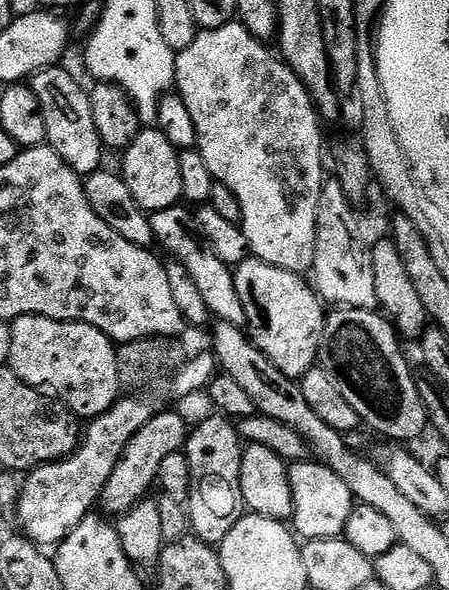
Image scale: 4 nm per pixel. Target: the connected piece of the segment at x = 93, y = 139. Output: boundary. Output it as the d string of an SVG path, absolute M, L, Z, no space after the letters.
M57 65L48 67L45 71L39 71L37 75L32 76L30 86L34 97L38 97L38 105L42 109L42 121L46 125L47 146L53 147L62 157L62 161L67 167L78 176L87 177L94 172L101 170L106 154L104 142L98 137L98 128L94 126L94 112L90 109L90 97L86 87L83 87L74 76L68 71L63 71L63 66Z

